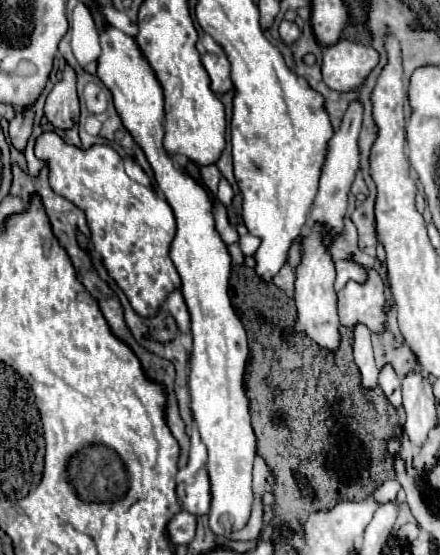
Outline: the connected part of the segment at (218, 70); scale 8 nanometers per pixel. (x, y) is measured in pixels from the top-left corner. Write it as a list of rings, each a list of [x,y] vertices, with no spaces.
[[[206,53],[202,57],[202,65],[206,69],[206,73],[212,79],[212,91],[222,95],[226,91],[232,89],[232,81],[230,81],[230,63],[226,59],[224,53]]]

